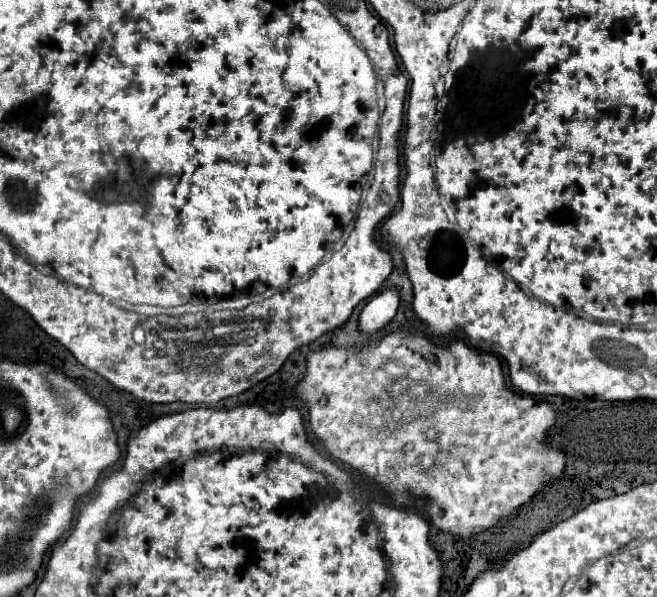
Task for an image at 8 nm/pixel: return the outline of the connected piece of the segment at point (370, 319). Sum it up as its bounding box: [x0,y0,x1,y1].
[358,290,400,336]

